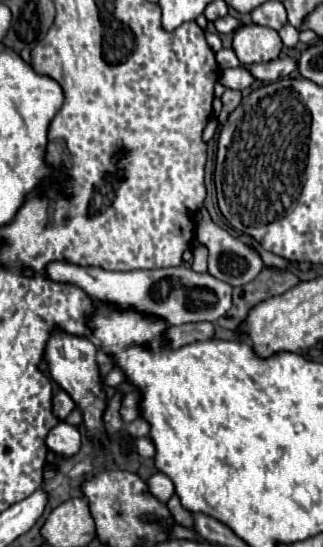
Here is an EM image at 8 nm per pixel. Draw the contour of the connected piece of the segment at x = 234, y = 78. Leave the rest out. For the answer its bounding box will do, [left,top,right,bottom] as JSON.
[220,68,254,90]

